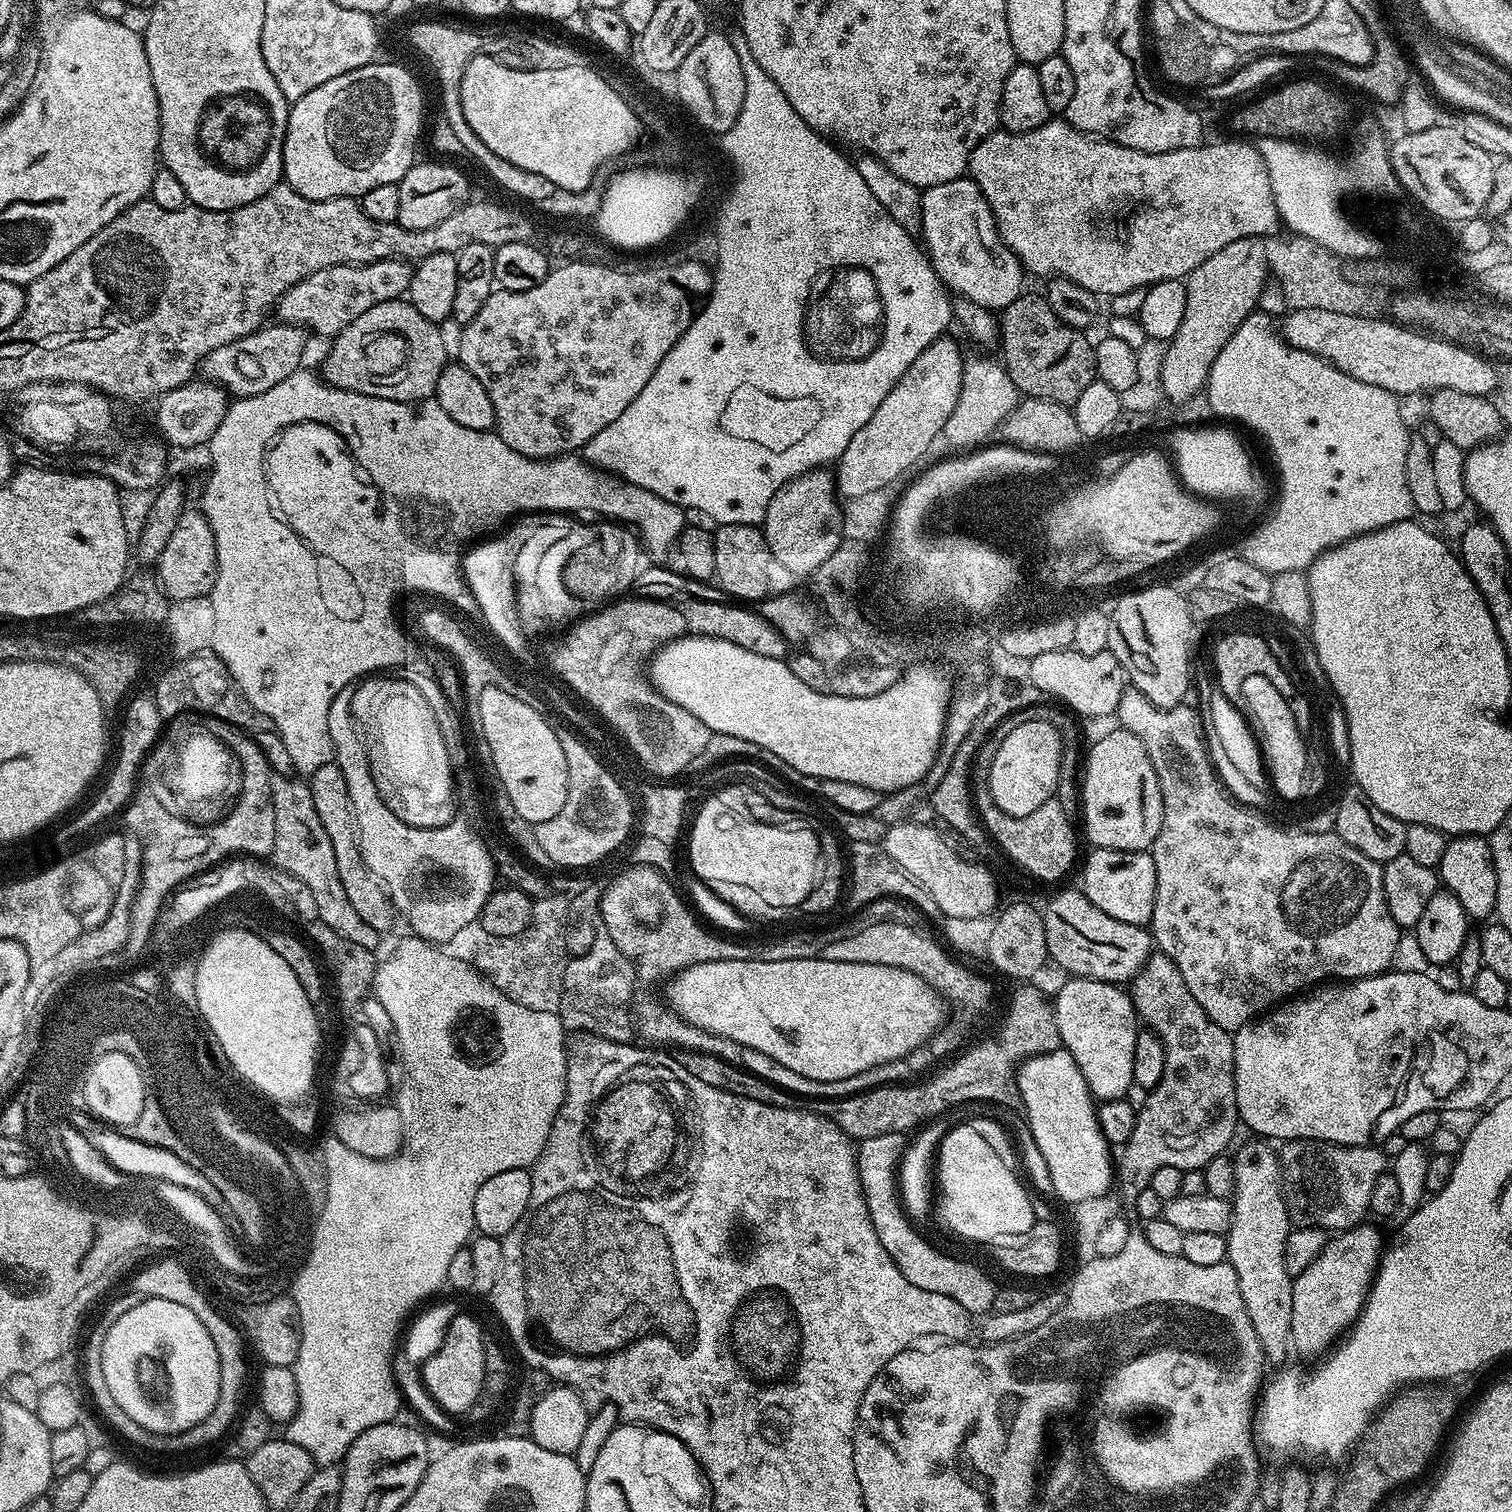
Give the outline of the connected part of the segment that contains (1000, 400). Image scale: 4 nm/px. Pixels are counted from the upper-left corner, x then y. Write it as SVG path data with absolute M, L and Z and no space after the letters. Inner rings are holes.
M974 354L965 357L962 390L958 403L946 420L944 432L956 450L974 450L989 443L999 431L1000 424L1020 401L1020 393L1010 381L1001 361ZM992 436L992 437L991 437Z

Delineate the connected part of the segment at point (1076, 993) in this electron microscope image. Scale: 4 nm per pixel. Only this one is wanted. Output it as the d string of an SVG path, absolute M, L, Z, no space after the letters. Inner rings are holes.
M1077 976L1068 978L1054 994L1054 1007L1061 1045L1078 1062L1093 1097L1100 1102L1125 1099L1134 1088L1134 1042L1138 1031L1131 995L1115 984Z

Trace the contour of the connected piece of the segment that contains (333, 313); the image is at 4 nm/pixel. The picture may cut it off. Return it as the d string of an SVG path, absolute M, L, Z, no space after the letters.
M406 260L326 266L326 270L302 278L302 282L290 286L290 290L280 296L274 309L275 319L286 324L299 324L312 334L317 332L320 336L335 338L350 326L350 322L354 322L354 318L366 314L370 306L401 299L412 281L412 269L413 265Z

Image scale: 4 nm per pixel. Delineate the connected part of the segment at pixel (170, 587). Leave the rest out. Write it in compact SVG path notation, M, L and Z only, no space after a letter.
M185 510L180 515L178 526L174 526L174 534L170 534L170 542L166 542L166 550L162 550L158 561L159 587L172 602L207 596L216 581L214 530L210 530L210 522L204 517L203 511L195 511Z

